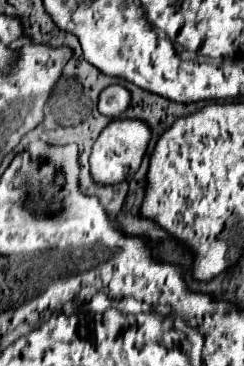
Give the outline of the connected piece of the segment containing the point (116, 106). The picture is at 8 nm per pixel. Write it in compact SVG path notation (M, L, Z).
M110 85L100 93L98 109L106 117L120 117L130 103L130 91L122 85Z

